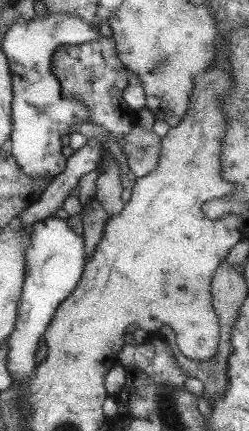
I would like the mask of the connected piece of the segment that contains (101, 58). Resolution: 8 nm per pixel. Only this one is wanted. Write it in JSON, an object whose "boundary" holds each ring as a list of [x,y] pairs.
{"boundary":[[[103,37],[79,46],[59,48],[51,59],[51,72],[58,79],[63,99],[71,99],[90,115],[88,121],[106,129],[109,138],[119,141],[135,122],[135,111],[123,102],[123,89],[127,85],[127,70],[116,55],[113,37]]]}

